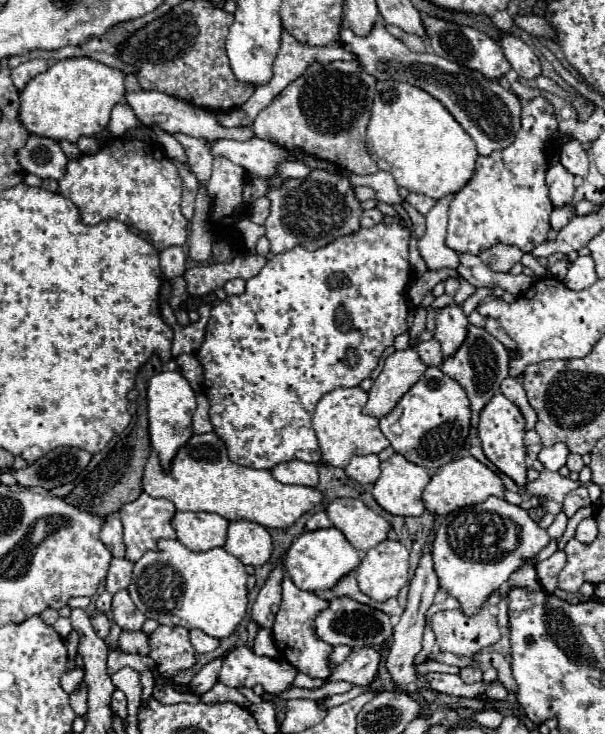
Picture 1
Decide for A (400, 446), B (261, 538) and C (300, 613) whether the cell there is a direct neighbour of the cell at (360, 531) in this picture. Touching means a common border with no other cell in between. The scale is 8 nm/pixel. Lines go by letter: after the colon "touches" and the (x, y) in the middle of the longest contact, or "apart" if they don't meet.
A: apart
B: apart
C: apart

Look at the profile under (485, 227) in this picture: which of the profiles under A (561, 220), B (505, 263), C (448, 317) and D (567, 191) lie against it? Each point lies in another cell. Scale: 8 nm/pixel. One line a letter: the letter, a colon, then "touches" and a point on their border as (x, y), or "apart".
A: touches (549, 218)
B: touches (504, 243)
C: apart
D: touches (548, 187)

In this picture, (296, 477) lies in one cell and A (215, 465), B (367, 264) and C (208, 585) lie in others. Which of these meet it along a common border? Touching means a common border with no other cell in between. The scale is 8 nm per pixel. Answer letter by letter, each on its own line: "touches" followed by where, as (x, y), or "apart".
A: touches (288, 483)
B: touches (294, 459)
C: apart

